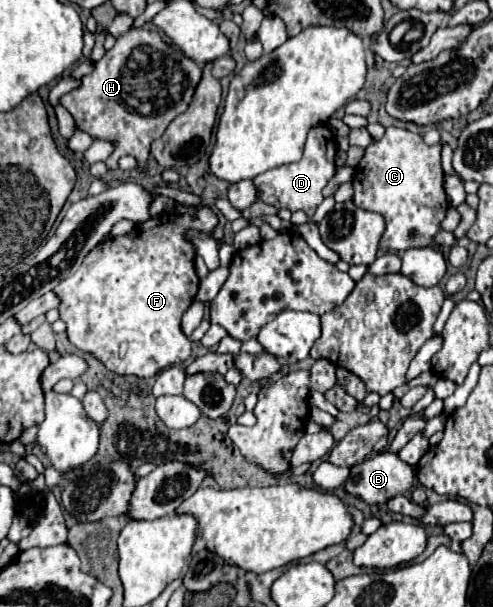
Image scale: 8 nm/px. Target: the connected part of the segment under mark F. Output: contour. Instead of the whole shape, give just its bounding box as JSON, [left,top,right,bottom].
[54,205,216,379]

